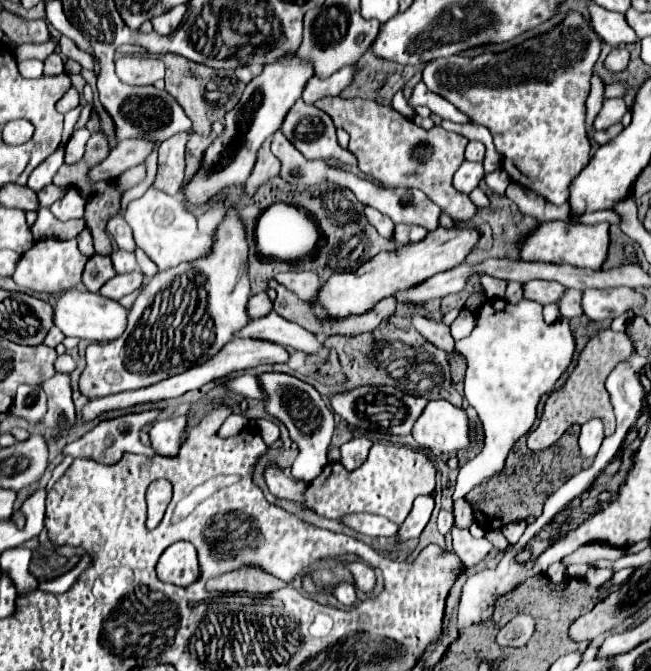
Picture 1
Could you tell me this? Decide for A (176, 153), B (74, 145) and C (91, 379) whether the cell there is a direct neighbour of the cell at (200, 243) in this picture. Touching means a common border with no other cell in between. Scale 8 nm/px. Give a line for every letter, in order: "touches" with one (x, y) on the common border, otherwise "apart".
A: touches (164, 191)
B: apart
C: touches (191, 260)

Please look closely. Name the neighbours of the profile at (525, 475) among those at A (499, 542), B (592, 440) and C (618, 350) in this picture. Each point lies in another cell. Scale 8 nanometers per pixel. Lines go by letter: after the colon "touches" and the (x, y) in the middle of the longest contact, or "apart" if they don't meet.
A: touches (493, 529)
B: touches (579, 447)
C: touches (550, 444)

